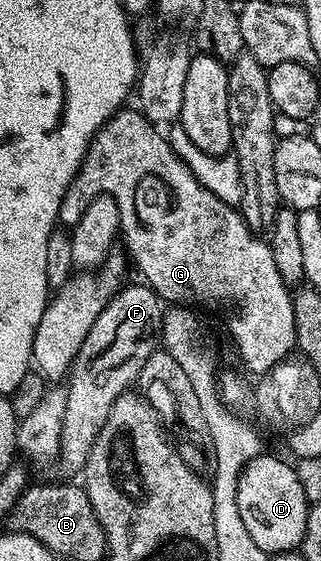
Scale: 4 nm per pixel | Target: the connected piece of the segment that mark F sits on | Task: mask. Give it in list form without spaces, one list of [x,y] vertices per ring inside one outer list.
[[[127,284],[110,298],[104,311],[100,311],[96,323],[92,323],[92,331],[88,331],[88,339],[84,339],[80,351],[74,356],[74,363],[68,374],[70,385],[65,386],[66,406],[64,407],[64,423],[60,431],[60,451],[58,452],[60,465],[66,469],[81,470],[85,466],[92,443],[96,439],[100,427],[108,419],[108,411],[112,411],[112,403],[116,403],[116,399],[120,399],[120,395],[127,392],[137,382],[148,355],[152,355],[154,350],[159,348],[164,302],[149,285],[137,284]]]

